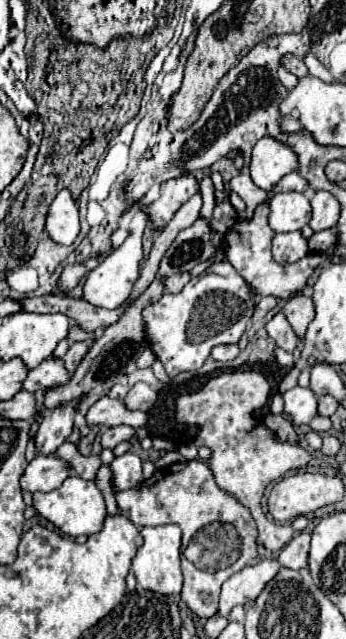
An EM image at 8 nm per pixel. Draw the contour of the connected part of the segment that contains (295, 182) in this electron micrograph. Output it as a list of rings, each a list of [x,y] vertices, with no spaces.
[[[292,171],[292,173],[284,175],[282,181],[268,193],[268,201],[272,199],[272,195],[282,193],[282,191],[302,191],[304,193],[304,191],[308,191],[308,183],[296,171]]]

